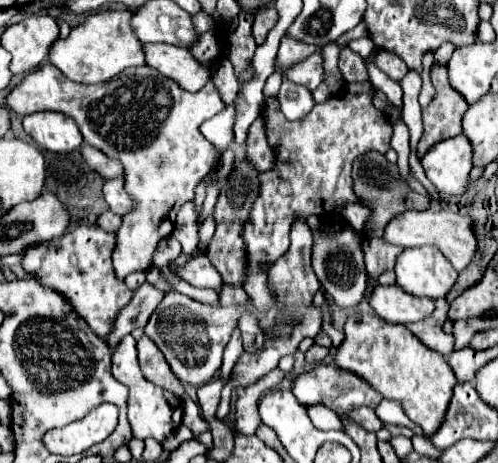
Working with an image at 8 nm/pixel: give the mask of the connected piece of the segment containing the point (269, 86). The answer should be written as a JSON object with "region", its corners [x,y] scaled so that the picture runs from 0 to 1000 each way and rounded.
{"region":[[[550,156],[544,160],[532,179],[534,184],[528,194],[532,212],[550,207],[554,210],[564,188],[566,175],[568,166],[562,158]]]}

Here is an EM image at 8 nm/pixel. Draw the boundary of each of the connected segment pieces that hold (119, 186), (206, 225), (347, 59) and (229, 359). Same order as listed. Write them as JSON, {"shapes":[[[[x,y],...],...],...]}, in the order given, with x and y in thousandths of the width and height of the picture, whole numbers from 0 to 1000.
{"shapes":[[[[215,387],[207,404],[211,430],[219,438],[219,451],[227,460],[251,464],[263,456],[263,421],[251,413],[251,391],[247,387]]],[[[420,464],[404,486],[400,486],[400,521],[404,525],[420,525],[428,512],[428,495],[432,495],[432,473],[428,464]]],[[[693,102],[681,119],[681,153],[697,179],[705,175],[737,175],[737,149],[729,127],[709,127],[709,110]]],[[[472,715],[456,754],[452,754],[452,780],[448,780],[448,793],[444,793],[444,814],[452,810],[464,810],[464,797],[472,793],[472,780],[480,780],[488,762],[488,745],[484,745],[484,719]]]]}

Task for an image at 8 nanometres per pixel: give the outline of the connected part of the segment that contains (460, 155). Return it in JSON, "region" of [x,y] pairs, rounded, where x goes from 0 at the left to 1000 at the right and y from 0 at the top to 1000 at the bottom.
{"region":[[[930,287],[910,296],[910,300],[882,305],[882,313],[869,313],[853,330],[853,339],[845,343],[845,356],[853,365],[853,378],[878,404],[882,417],[890,417],[890,421],[930,421],[938,413],[942,395],[946,395],[946,387],[942,387],[942,369],[950,365],[946,305],[938,305],[938,296]]]}

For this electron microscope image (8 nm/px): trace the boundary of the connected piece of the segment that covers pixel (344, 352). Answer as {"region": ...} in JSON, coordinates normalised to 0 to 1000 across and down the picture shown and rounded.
{"region":[[[753,676],[701,680],[693,698],[693,732],[677,749],[669,784],[737,823],[773,862],[801,866],[813,896],[837,914],[853,940],[869,940],[890,914],[918,819],[898,775],[857,754],[817,706],[777,698]]]}

